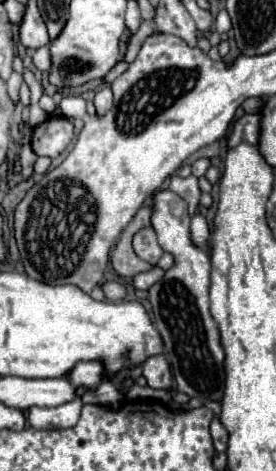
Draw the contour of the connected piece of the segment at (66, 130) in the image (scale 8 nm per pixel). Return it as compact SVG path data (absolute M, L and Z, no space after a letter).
M53 116L33 130L31 146L37 156L57 158L73 140L73 124L65 116Z

